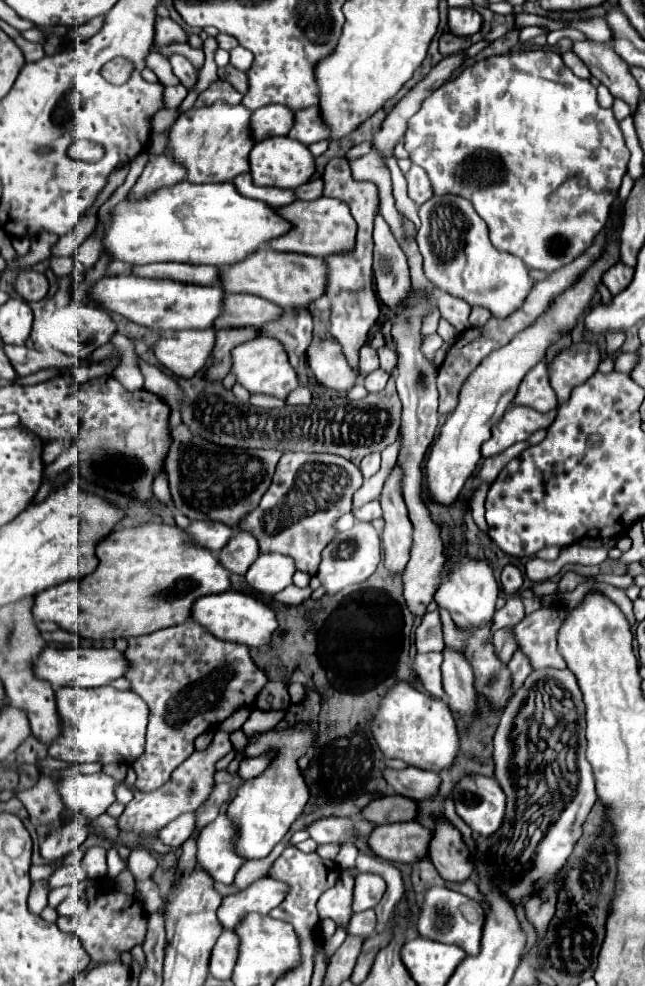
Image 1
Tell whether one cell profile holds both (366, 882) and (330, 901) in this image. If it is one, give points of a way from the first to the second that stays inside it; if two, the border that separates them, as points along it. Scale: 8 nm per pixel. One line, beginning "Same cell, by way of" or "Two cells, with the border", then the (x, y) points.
Two cells, with the border (352, 914), (351, 905), (353, 900), (354, 880), (356, 879), (356, 876)

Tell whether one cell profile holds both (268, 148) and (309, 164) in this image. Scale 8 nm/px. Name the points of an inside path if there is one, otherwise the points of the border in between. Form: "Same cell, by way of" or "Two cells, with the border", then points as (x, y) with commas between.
Same cell, by way of (268, 149), (289, 150)

